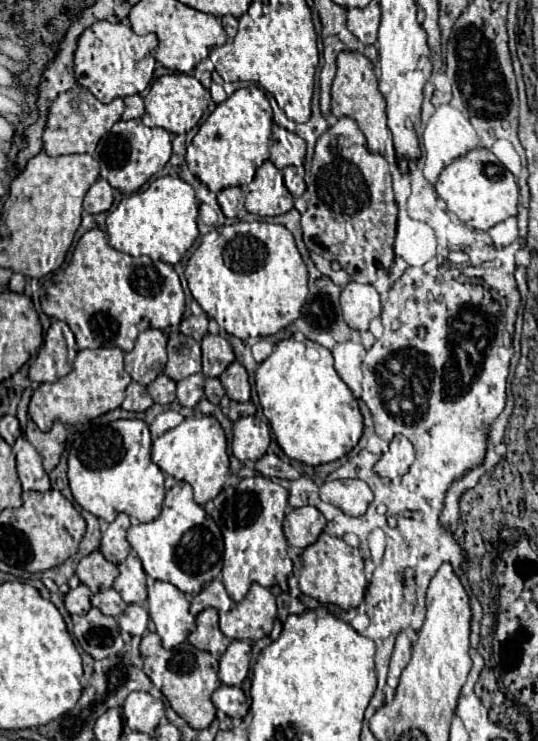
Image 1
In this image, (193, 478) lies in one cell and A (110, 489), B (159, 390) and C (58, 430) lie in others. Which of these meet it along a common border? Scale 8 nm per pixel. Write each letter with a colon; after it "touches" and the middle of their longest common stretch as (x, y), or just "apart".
A: touches (155, 462)
B: apart
C: apart

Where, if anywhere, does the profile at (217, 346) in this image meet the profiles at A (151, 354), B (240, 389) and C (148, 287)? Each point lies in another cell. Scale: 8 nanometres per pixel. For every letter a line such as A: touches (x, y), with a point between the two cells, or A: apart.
A: apart
B: touches (226, 368)
C: apart

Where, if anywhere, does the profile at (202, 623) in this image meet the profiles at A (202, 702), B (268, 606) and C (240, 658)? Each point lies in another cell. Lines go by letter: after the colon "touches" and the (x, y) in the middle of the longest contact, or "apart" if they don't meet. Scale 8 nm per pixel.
A: touches (202, 650)
B: touches (221, 629)
C: touches (225, 649)

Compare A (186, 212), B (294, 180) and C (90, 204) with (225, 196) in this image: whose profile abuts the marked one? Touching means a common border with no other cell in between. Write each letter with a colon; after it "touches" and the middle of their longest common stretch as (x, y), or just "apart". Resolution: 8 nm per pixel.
A: apart
B: apart
C: apart

